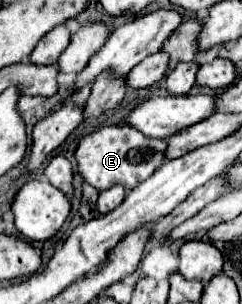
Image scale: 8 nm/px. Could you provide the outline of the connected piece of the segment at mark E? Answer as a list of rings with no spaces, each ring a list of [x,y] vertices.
[[[111,125],[111,127],[101,127],[95,133],[87,135],[77,147],[75,157],[81,177],[95,189],[103,191],[113,185],[123,185],[125,189],[133,189],[137,183],[151,177],[155,169],[159,169],[167,161],[165,151],[167,151],[165,139],[147,137],[131,125]]]

